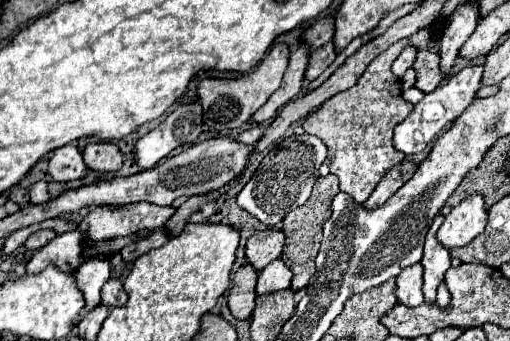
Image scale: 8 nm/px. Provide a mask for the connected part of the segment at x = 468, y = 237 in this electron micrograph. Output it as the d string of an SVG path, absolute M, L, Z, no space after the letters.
M471 195L445 215L443 225L437 231L437 239L445 249L457 249L469 245L487 225L487 211L481 195Z

